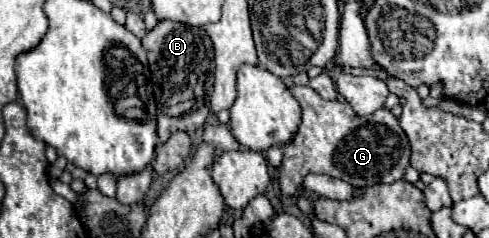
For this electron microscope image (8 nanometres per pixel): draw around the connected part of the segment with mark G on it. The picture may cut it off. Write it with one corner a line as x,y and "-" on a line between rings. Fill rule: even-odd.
291,84
289,92
297,98
297,102
303,108
303,122
299,126
297,136
287,146
283,146
285,154
283,154
283,164
279,168
279,188
281,188
283,196
287,196
287,198
297,196
299,190
303,188
303,178
309,172
329,174
329,176
345,180
345,182
349,182
357,188
375,186
375,184
391,184
391,182
403,180
405,168
409,166
411,146
409,146
409,140
407,140
405,132
399,126
399,120
393,116
393,112
389,108
381,108
381,110
373,112
371,116
357,116
353,112
353,108
349,106
349,102
345,102
345,100
323,100
309,86

